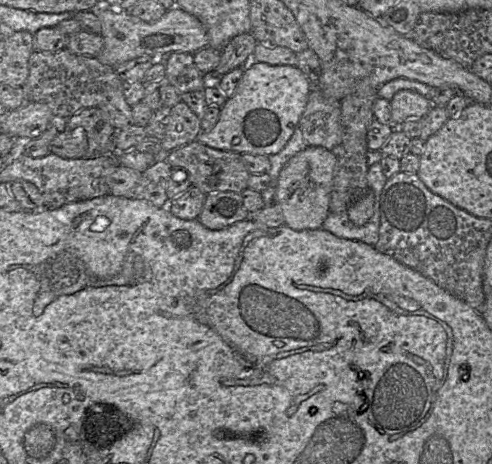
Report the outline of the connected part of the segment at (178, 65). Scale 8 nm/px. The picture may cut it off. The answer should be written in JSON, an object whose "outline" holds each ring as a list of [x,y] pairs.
{"outline":[[[171,52],[165,62],[168,83],[182,94],[204,90],[208,77],[198,70],[194,63],[194,54],[189,52]]]}

